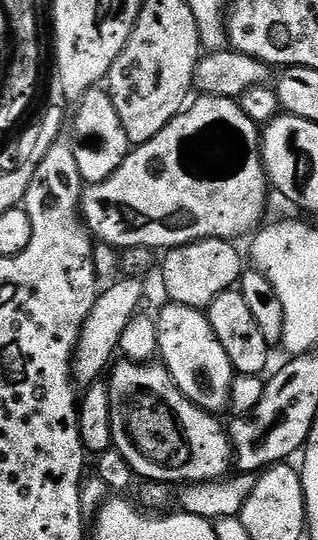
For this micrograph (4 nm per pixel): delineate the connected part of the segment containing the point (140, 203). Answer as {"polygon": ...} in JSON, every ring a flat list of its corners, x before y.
{"polygon":[[199,94,197,98,172,121,168,121,168,125,164,125,152,141,137,144,112,177,89,184,83,190,82,221,99,244,107,243,117,249,169,249,195,243,197,239,238,241,241,235,249,236,259,230,268,192,259,124,250,120,248,113,244,113,244,109,240,109,233,99,204,94]]}

